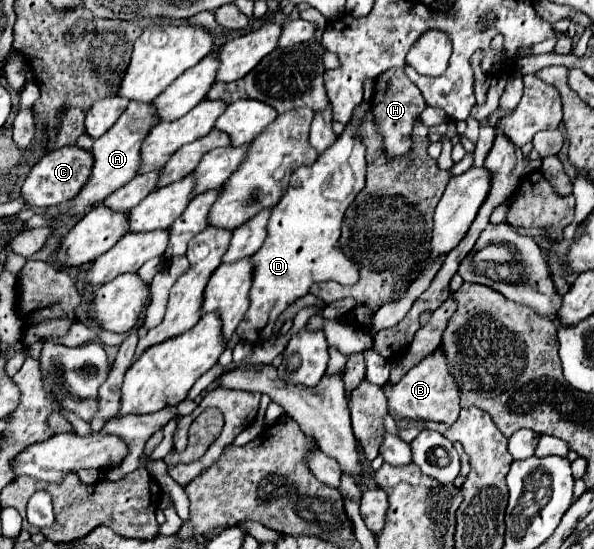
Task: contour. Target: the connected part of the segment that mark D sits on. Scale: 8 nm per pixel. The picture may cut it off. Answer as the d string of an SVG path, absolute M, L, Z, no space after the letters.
M362 101L358 109L354 109L352 121L344 127L344 133L336 143L324 151L314 165L300 167L292 173L290 187L274 207L268 221L268 237L254 255L254 283L250 289L252 303L236 329L240 341L248 341L252 345L268 341L282 311L296 299L308 295L314 283L334 279L342 285L354 285L358 281L358 267L340 253L338 239L344 211L364 187L366 145L356 131L368 109L370 103Z

